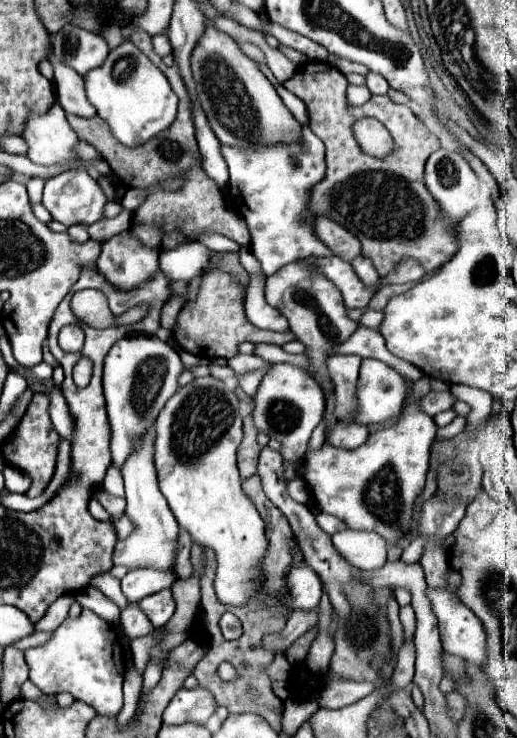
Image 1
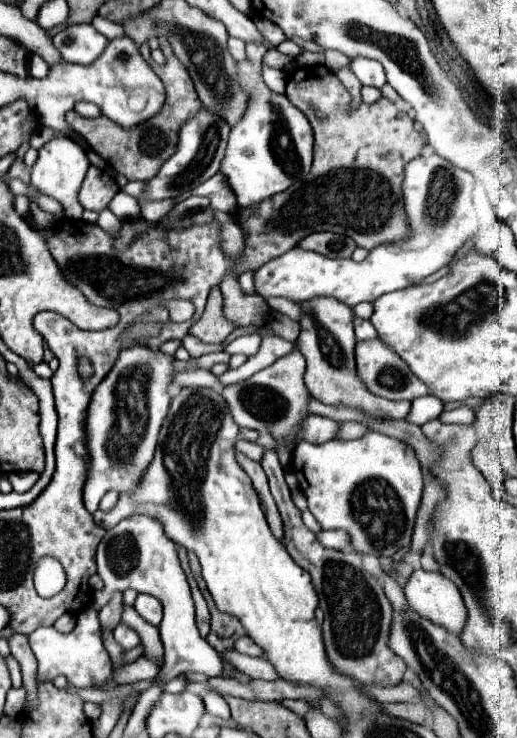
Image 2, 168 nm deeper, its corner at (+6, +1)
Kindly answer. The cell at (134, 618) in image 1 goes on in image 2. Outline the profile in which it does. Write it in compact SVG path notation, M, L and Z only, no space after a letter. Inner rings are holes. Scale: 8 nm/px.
M123 622L115 628L115 640L117 640L125 650L131 650L131 648L135 648L135 646L141 642L139 636L137 636L137 632L135 632L133 628L125 626Z

